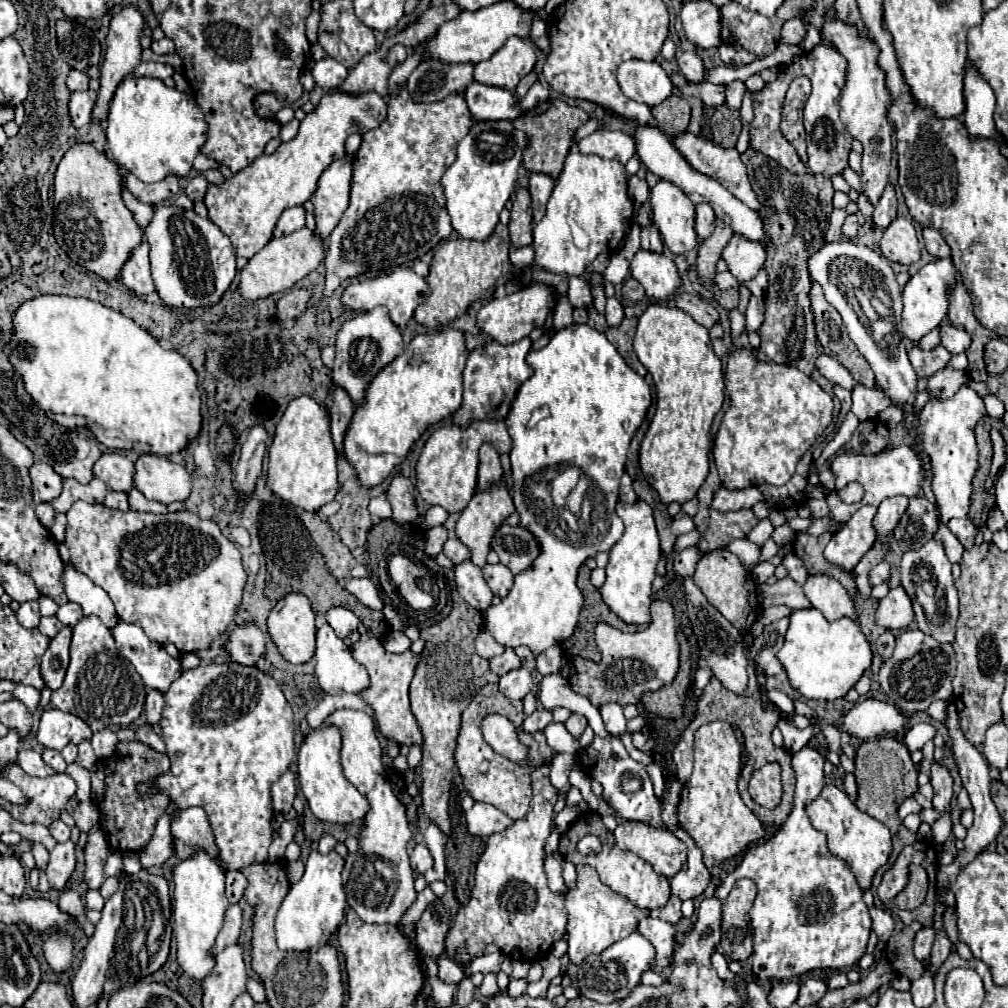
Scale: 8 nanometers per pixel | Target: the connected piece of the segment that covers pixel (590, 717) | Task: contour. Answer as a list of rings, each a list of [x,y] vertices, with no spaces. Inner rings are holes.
[[[548,674],[542,678],[540,682],[540,690],[538,690],[538,700],[546,710],[554,710],[556,706],[564,706],[570,712],[578,712],[582,716],[586,716],[588,724],[592,726],[592,730],[598,736],[606,736],[608,732],[604,730],[604,722],[598,714],[598,710],[590,704],[590,700],[586,696],[580,696],[572,690],[570,682],[566,678],[562,678],[560,674]]]

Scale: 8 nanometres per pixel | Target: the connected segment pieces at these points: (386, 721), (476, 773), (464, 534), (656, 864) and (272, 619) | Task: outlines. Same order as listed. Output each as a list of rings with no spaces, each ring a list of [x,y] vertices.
[[[370,632],[362,634],[360,640],[352,646],[352,654],[356,658],[356,662],[360,662],[368,674],[370,674],[370,688],[362,692],[362,698],[374,708],[376,720],[378,720],[378,730],[398,742],[398,744],[418,744],[422,746],[422,732],[418,728],[418,722],[414,718],[414,714],[410,712],[410,698],[408,698],[408,686],[414,674],[414,668],[418,666],[420,656],[414,654],[412,650],[404,652],[404,654],[390,654],[384,650],[382,642],[378,638],[374,638]]]
[[[486,684],[470,702],[470,706],[462,712],[462,728],[458,736],[456,746],[456,766],[460,770],[460,776],[464,780],[466,790],[474,800],[486,802],[496,806],[498,810],[506,812],[512,820],[520,820],[526,816],[528,806],[532,802],[532,788],[530,788],[530,768],[520,768],[516,762],[496,754],[490,744],[482,738],[480,722],[490,712],[502,712],[502,714],[524,714],[520,700],[508,700],[500,690],[498,684]]]
[[[498,480],[498,484],[490,484],[490,488],[484,488],[482,492],[476,492],[472,496],[472,500],[468,502],[468,506],[462,510],[460,520],[456,524],[456,534],[470,548],[470,552],[472,552],[470,560],[476,566],[482,568],[486,564],[486,554],[490,550],[490,540],[492,540],[496,528],[502,524],[502,520],[506,516],[510,516],[512,512],[514,512],[514,502],[512,502],[512,496],[510,496],[504,480]]]
[[[622,822],[614,830],[614,838],[622,850],[638,854],[666,878],[672,878],[686,862],[686,846],[670,832],[646,822]]]
[[[286,594],[278,604],[272,608],[268,616],[268,632],[276,642],[280,654],[292,664],[304,664],[314,656],[316,648],[316,614],[312,612],[310,600],[302,594]]]

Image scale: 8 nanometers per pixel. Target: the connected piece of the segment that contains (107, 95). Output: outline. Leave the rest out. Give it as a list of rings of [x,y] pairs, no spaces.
[[[128,6],[124,8],[120,14],[116,14],[110,22],[110,34],[106,38],[106,56],[104,56],[104,64],[100,68],[100,90],[98,90],[98,100],[96,100],[96,106],[92,110],[92,120],[102,124],[108,116],[108,110],[110,110],[110,100],[114,98],[114,92],[118,88],[118,84],[130,76],[134,72],[134,68],[140,64],[140,54],[142,54],[142,48],[140,48],[140,36],[142,36],[142,28],[144,28],[144,20],[142,20],[142,14]]]

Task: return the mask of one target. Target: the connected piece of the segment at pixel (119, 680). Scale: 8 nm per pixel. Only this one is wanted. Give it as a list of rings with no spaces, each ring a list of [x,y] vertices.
[[[84,616],[72,628],[70,666],[62,688],[52,692],[52,706],[86,720],[92,732],[112,726],[130,726],[140,716],[148,690],[130,662],[116,652],[118,650],[110,628],[106,628],[98,616]]]

